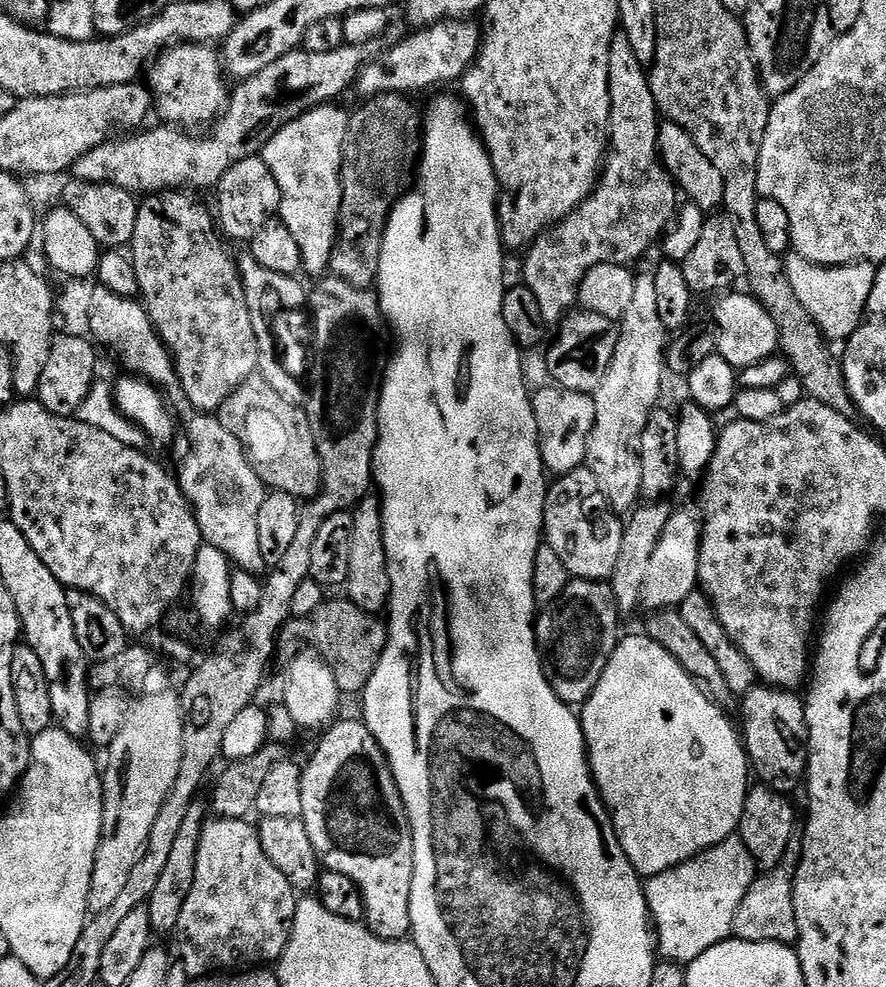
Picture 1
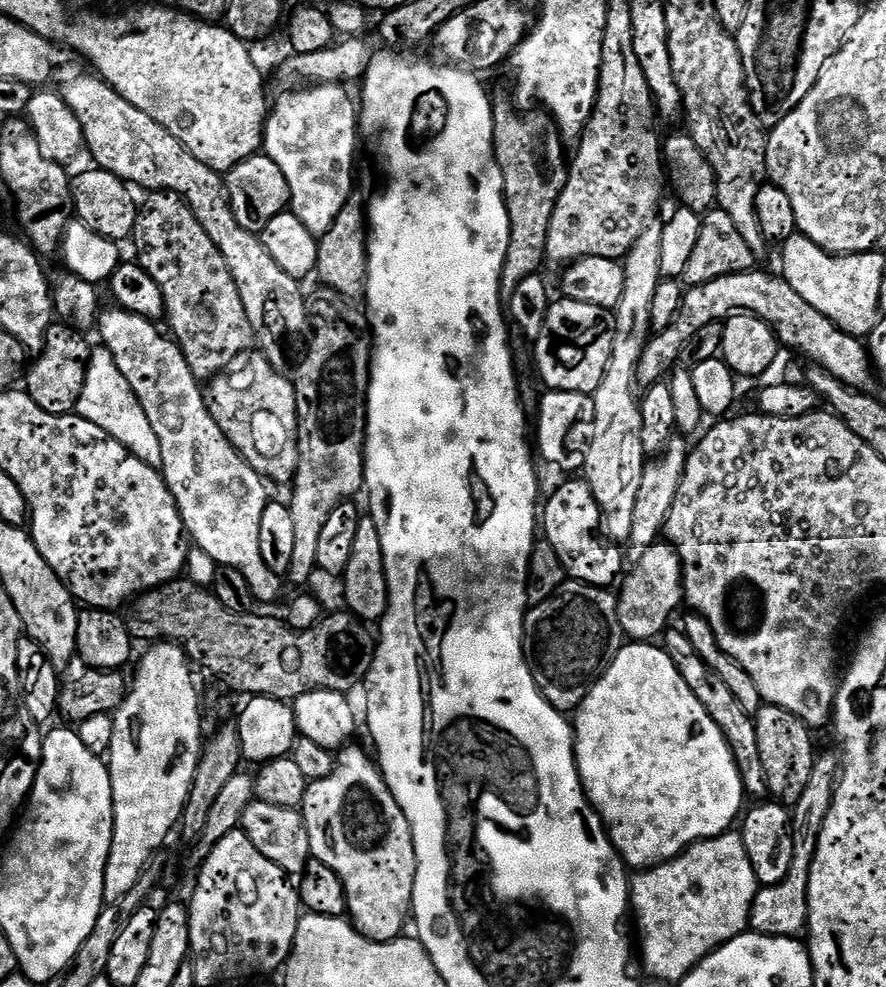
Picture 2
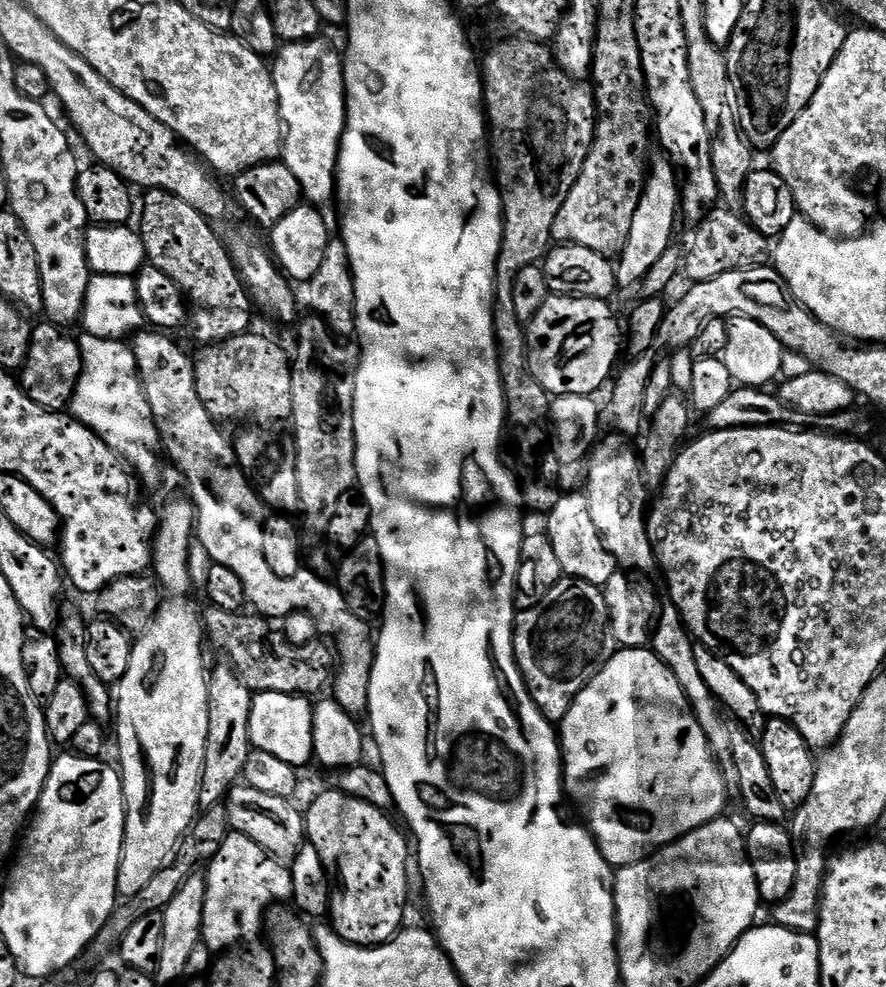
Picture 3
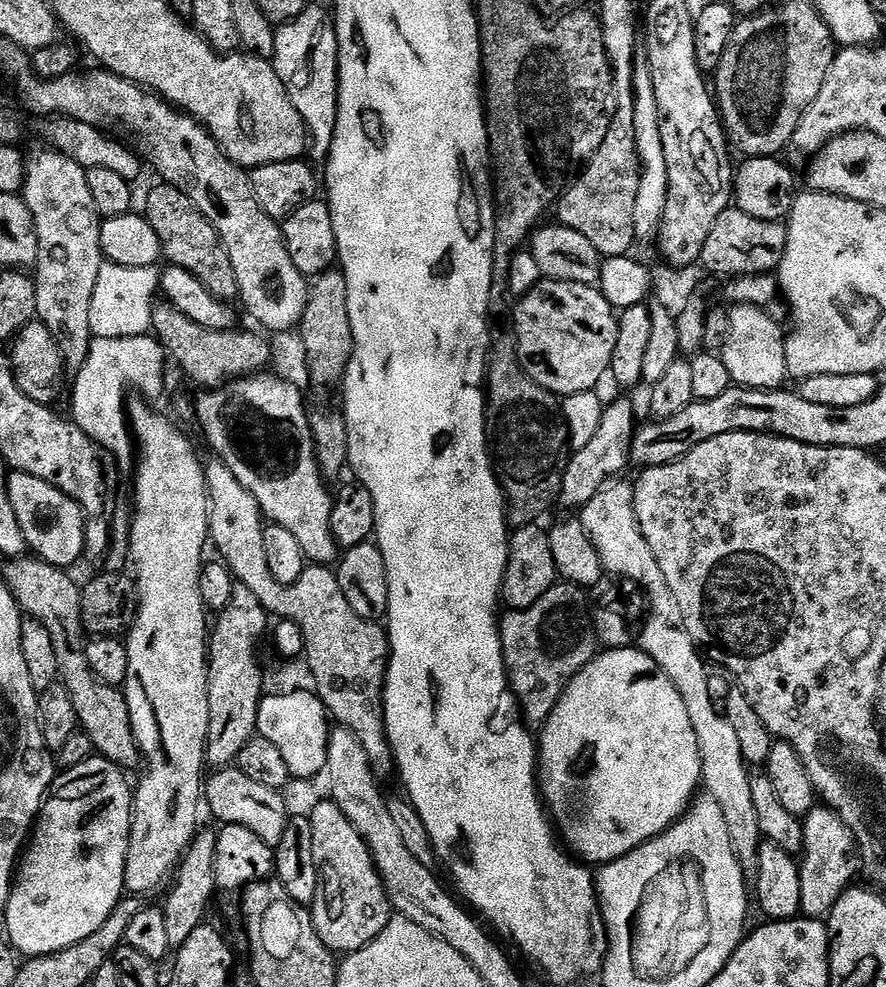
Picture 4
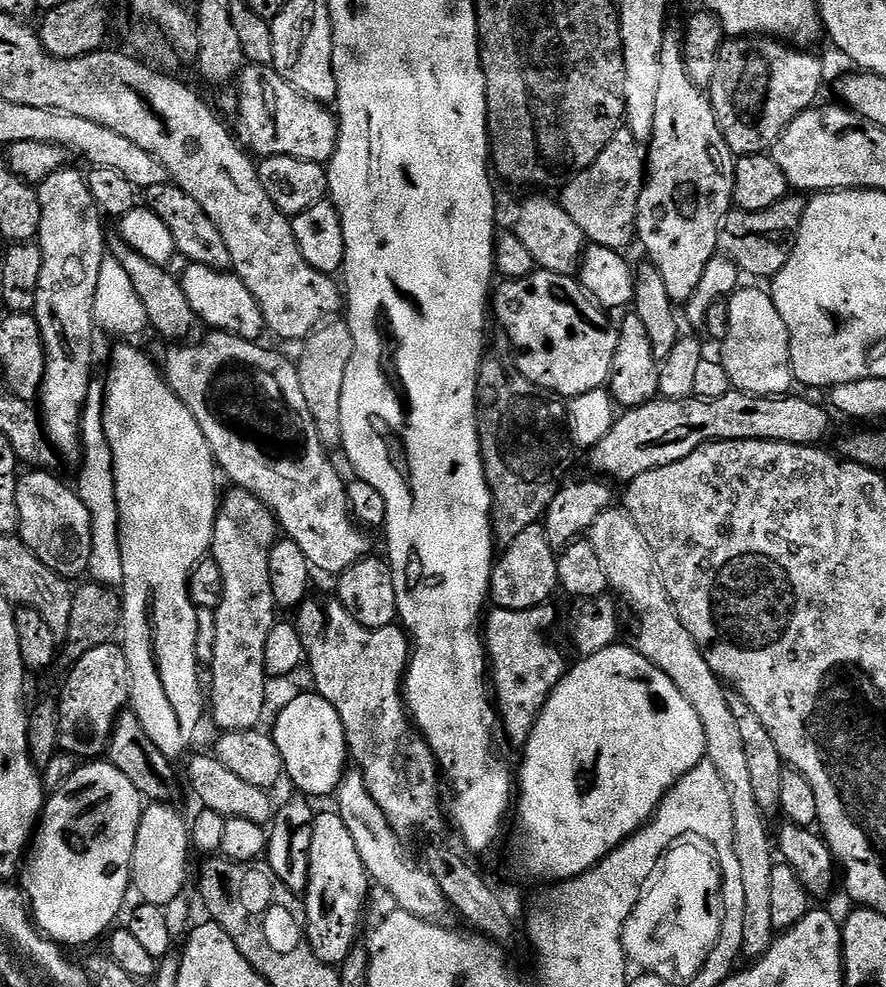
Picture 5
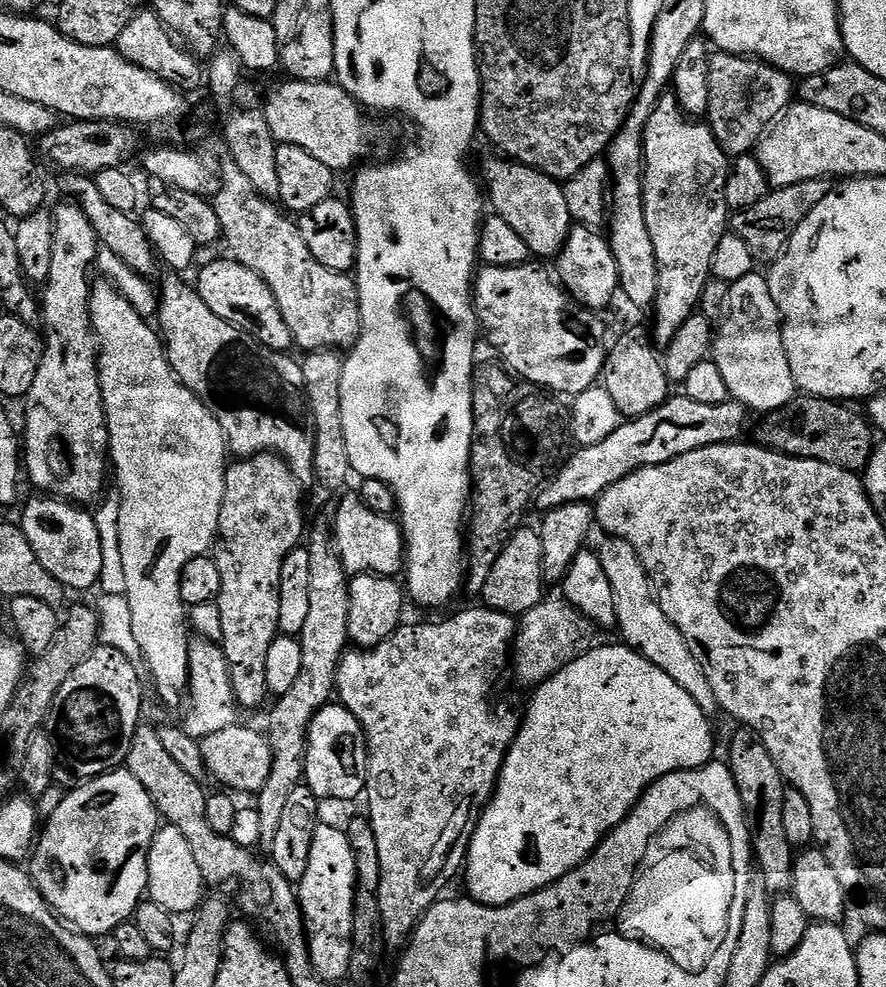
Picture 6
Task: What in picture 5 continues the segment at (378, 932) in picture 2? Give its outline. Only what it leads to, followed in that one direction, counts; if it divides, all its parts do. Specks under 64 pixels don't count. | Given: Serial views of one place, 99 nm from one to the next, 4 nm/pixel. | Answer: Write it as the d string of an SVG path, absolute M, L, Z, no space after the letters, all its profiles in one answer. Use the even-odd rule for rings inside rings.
M329 810L315 817L312 821L312 837L310 838L310 878L308 879L308 891L303 897L304 913L308 919L308 941L314 950L316 957L324 964L339 966L343 964L344 959L350 954L352 948L357 947L358 940L356 935L360 932L360 919L364 916L364 903L368 900L368 888L370 889L370 881L368 879L368 871L364 868L362 858L358 858L358 846L354 846L354 838L350 838L350 830L346 830L346 822L342 822L340 813L335 810Z

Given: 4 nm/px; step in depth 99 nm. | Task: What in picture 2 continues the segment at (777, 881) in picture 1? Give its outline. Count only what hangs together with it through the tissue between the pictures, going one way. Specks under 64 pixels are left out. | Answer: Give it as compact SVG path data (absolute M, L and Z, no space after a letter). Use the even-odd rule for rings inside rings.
M821 767L812 781L812 787L798 798L791 809L792 837L794 838L794 862L790 862L790 874L782 882L761 887L756 893L752 909L748 915L751 931L761 936L799 937L808 926L808 887L810 886L810 866L816 853L816 844L820 841L820 832L824 828L824 815L832 805L833 776L828 768Z

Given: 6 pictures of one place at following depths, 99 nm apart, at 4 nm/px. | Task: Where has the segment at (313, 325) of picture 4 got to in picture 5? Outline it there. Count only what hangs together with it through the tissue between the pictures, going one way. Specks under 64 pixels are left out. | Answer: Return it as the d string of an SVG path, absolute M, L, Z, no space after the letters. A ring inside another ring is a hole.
M332 318L313 331L303 341L300 360L296 364L298 382L302 382L302 394L306 398L306 406L310 406L310 418L314 418L314 430L318 430L318 438L329 450L339 449L342 445L342 382L346 382L346 366L350 366L350 358L354 354L354 338L350 334L347 323L340 318Z

